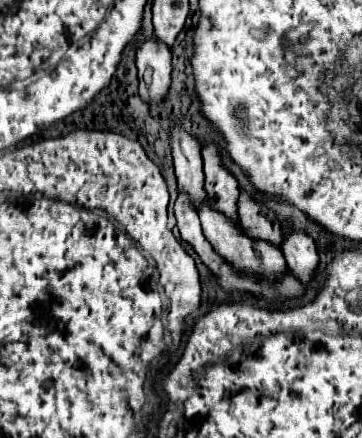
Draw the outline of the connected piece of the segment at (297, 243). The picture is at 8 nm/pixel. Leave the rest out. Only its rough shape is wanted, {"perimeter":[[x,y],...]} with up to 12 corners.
{"perimeter":[[303,232],[283,242],[289,272],[309,284],[319,266],[315,242]]}

